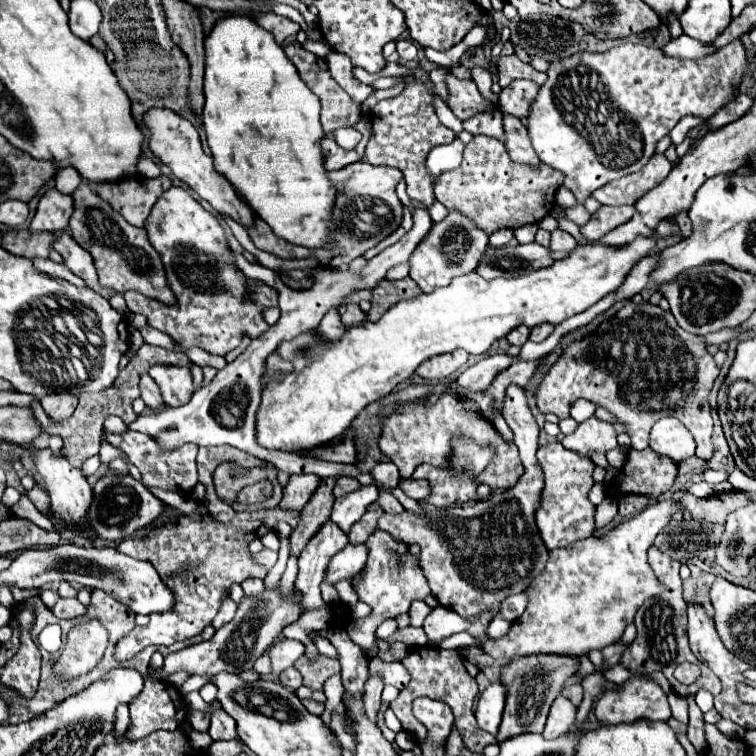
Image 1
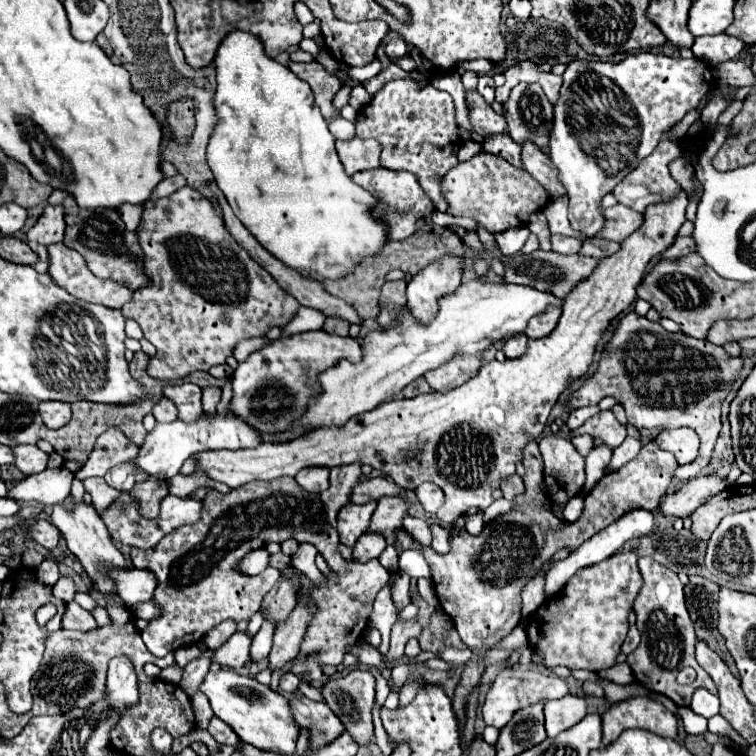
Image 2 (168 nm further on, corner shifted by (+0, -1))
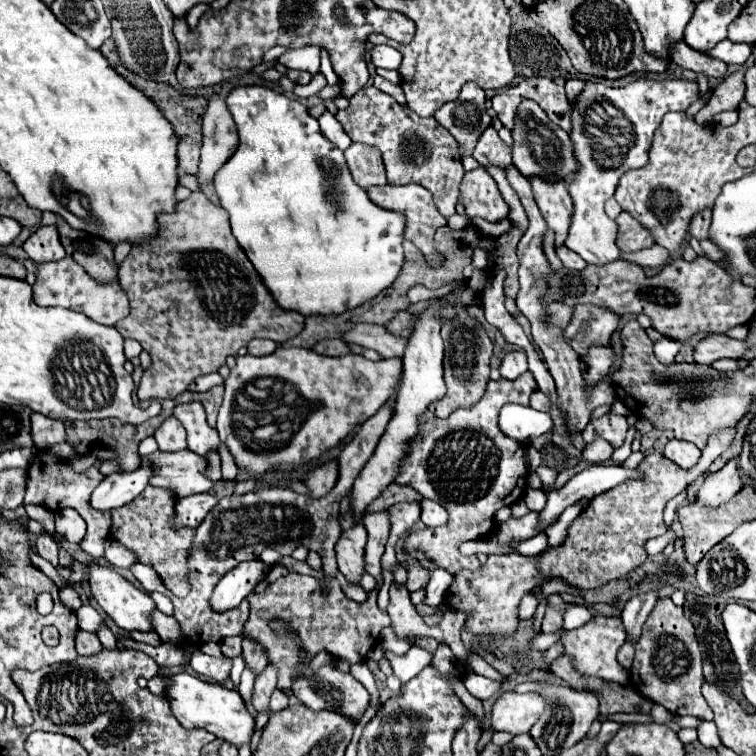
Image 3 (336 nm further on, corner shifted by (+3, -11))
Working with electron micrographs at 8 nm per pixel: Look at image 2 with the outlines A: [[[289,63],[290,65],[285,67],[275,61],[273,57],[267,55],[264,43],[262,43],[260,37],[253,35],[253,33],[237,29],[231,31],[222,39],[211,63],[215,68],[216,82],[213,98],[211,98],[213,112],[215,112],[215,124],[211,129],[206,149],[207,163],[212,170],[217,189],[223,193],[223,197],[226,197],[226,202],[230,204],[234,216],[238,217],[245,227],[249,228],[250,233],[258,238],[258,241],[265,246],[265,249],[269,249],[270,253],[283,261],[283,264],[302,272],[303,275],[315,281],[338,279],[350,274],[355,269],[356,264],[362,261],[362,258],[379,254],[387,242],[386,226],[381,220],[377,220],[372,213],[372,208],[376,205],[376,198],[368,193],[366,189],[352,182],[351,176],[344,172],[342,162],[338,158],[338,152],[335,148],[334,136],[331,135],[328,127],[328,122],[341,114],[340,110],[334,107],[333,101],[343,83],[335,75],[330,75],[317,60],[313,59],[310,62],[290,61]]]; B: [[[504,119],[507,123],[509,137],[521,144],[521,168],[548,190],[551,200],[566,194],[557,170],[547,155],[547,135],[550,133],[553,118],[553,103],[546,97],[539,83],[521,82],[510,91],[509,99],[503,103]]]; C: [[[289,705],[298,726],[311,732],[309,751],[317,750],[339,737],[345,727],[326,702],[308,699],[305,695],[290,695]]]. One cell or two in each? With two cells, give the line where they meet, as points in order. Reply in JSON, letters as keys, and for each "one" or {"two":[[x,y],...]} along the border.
{"A":{"two":[[287,67],[311,88],[321,116],[327,122]]},"B":{"two":[[520,143],[523,140],[529,139],[545,151]]},"C":"one"}

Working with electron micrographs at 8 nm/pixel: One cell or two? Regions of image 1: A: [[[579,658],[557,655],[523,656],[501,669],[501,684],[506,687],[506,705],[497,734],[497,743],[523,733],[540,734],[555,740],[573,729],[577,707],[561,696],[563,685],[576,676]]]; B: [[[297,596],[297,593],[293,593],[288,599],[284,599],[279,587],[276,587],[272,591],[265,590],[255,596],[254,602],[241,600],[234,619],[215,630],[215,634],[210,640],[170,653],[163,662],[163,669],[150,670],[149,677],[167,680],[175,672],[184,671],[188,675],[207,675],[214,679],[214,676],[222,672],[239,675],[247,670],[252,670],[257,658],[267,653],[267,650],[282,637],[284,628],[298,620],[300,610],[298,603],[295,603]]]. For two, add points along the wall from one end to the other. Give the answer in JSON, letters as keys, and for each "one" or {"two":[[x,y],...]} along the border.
{"A":{"two":[[560,695],[550,704],[542,734]]},"B":"one"}

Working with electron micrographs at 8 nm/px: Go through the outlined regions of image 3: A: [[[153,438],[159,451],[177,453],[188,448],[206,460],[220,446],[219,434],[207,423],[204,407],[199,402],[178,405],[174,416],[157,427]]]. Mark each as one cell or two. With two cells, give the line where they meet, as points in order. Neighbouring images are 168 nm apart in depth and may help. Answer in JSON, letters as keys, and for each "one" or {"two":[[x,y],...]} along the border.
{"A":{"two":[[174,415],[184,428],[188,447]]}}

